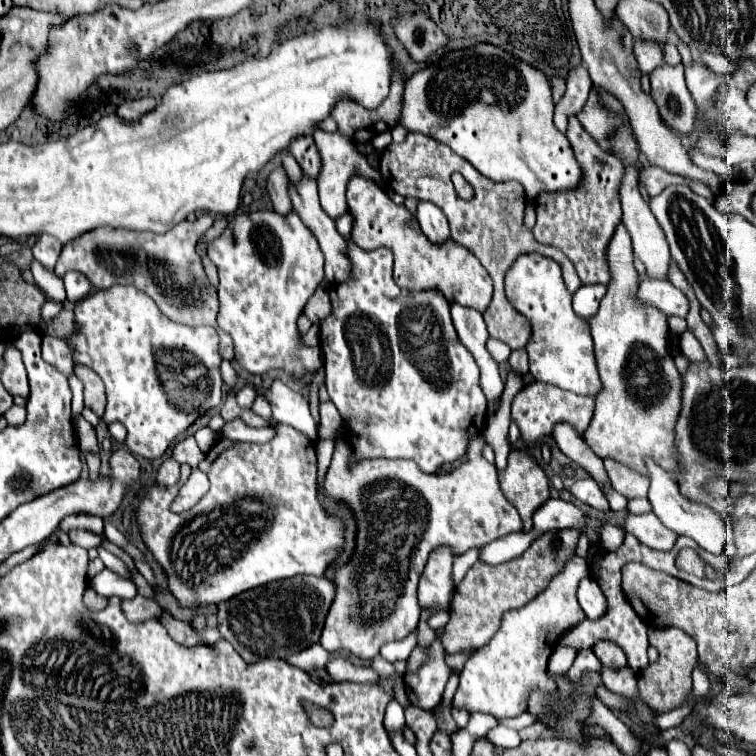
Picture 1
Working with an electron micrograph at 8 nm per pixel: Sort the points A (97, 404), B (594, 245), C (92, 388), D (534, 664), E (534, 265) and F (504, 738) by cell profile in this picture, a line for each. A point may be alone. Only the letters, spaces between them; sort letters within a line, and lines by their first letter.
A C
B
D
E
F

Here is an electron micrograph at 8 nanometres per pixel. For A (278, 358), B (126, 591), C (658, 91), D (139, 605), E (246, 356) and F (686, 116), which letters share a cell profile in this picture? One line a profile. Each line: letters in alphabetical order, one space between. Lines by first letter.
A E
B
C F
D

